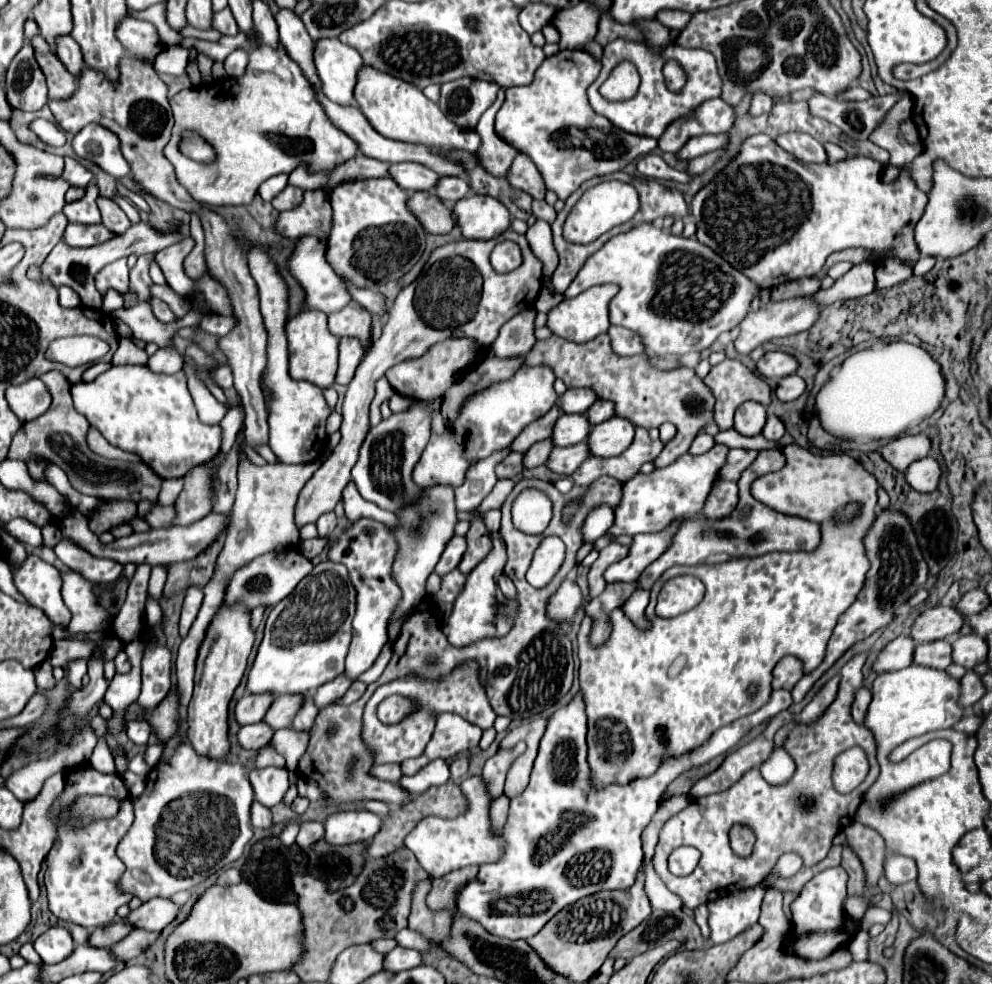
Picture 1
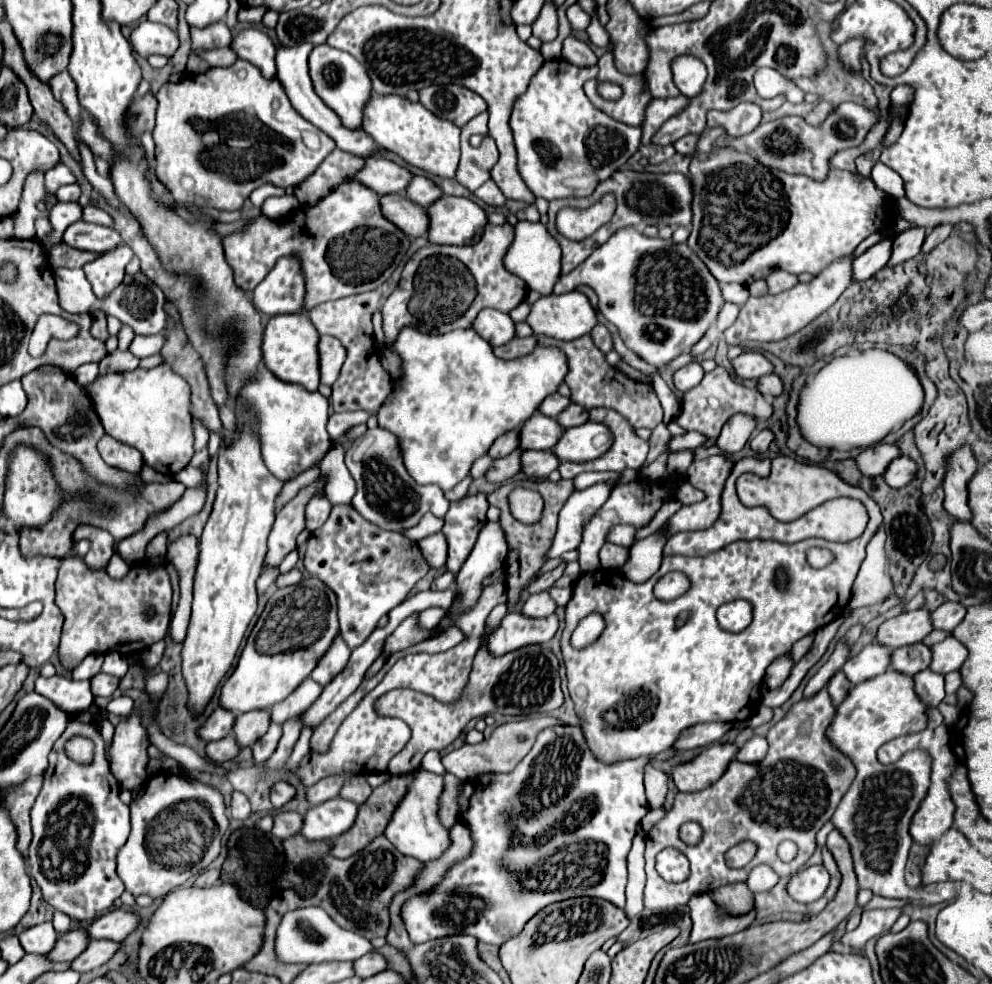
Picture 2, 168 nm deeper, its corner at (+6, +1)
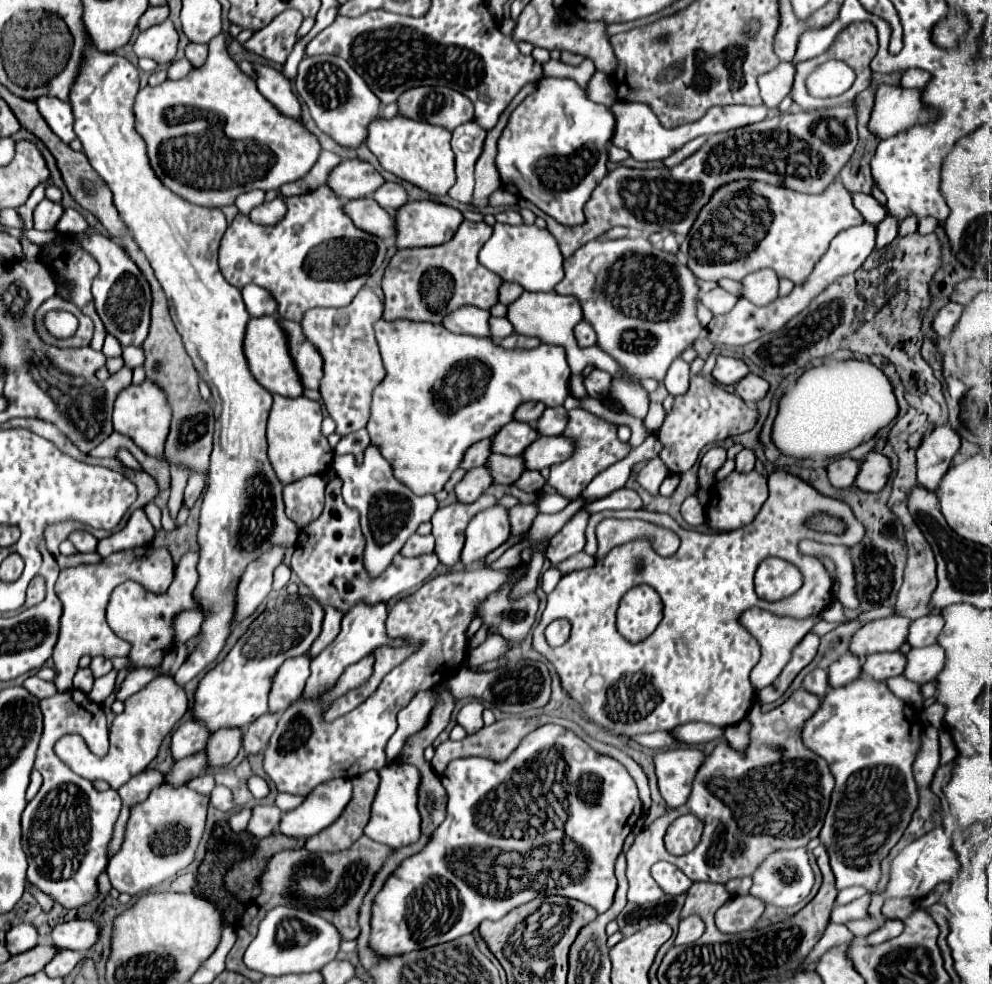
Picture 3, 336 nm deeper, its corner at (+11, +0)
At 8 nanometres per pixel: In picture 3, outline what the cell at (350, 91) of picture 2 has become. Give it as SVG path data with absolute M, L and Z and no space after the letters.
M335 55L303 57L297 67L295 93L307 103L317 127L341 147L351 149L357 149L365 141L367 127L379 117L381 109L381 101L377 101L365 81L353 71L353 67L345 59Z

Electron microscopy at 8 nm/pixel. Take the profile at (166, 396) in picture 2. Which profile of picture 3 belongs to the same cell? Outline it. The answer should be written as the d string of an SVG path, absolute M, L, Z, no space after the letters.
M145 381L141 385L129 385L119 393L115 401L115 411L113 411L113 427L117 433L131 437L147 455L163 457L169 423L171 423L171 409L167 405L167 397L163 389L157 387L155 383Z

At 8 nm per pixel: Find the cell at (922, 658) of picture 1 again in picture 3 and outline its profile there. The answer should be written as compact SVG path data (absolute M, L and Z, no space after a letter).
M893 651L893 653L875 653L875 655L869 655L863 663L863 671L861 671L861 677L863 673L875 681L887 681L889 677L895 677L895 675L901 675L901 671L905 669L905 655L901 655L899 651Z

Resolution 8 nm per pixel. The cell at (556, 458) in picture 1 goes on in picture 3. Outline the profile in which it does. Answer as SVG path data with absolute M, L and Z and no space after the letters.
M493 455L489 457L489 465L485 465L493 473L493 483L507 483L511 485L519 475L525 471L521 457L505 457L505 455Z

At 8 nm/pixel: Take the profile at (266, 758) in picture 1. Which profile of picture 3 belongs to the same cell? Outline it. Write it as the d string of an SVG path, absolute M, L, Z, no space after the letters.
M265 713L243 729L243 749L247 753L259 753L265 749L269 737L277 727L277 715Z

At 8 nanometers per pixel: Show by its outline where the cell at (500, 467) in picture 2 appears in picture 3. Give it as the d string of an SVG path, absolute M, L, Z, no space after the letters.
M477 467L465 473L465 477L457 483L455 495L457 501L461 503L473 503L475 499L479 499L479 495L491 485L491 473L485 467Z

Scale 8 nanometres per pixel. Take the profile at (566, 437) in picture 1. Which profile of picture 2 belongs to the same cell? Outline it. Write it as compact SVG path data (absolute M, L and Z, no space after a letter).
M540 412L530 416L530 420L526 420L522 432L520 432L520 448L524 450L552 450L554 444L558 442L558 438L562 438L564 428L550 416L542 416Z

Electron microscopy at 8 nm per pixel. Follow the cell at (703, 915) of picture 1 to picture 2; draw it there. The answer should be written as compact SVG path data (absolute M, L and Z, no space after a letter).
M708 894L694 896L688 902L688 906L690 906L690 918L692 918L690 942L730 936L734 932L748 928L756 916L756 912L750 910L748 914L742 914L742 916L724 916L722 918L716 914L716 904Z

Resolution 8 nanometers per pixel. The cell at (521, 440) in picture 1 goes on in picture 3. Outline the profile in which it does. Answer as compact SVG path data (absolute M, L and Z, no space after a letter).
M489 439L485 441L477 441L477 445L471 445L467 451L465 451L465 457L461 459L461 469L473 469L473 467L481 467L485 465L487 457L491 455L489 451Z

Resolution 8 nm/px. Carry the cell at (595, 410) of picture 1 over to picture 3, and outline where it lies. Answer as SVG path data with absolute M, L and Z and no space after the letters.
M557 407L557 409L545 409L545 413L537 419L535 429L539 435L553 437L563 433L565 425L567 425L567 411L565 407Z

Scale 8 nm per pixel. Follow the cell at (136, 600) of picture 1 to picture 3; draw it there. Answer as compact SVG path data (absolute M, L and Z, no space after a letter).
M137 509L133 511L131 519L127 521L127 525L113 533L111 537L105 537L105 539L99 539L99 545L97 545L97 555L101 557L107 557L111 553L117 553L117 551L123 551L123 549L131 549L133 545L149 545L149 541L155 537L155 531L153 531L153 525L151 521L147 519L145 511L143 509Z

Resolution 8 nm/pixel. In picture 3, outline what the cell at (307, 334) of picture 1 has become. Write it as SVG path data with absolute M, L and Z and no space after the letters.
M275 315L257 317L257 319L251 317L249 319L249 325L247 325L247 331L245 331L245 341L243 341L243 353L247 357L247 365L249 365L251 373L253 373L253 377L269 393L283 395L283 397L299 397L299 395L303 395L303 385L301 385L301 381L297 377L293 359L289 355L287 337L281 331Z

